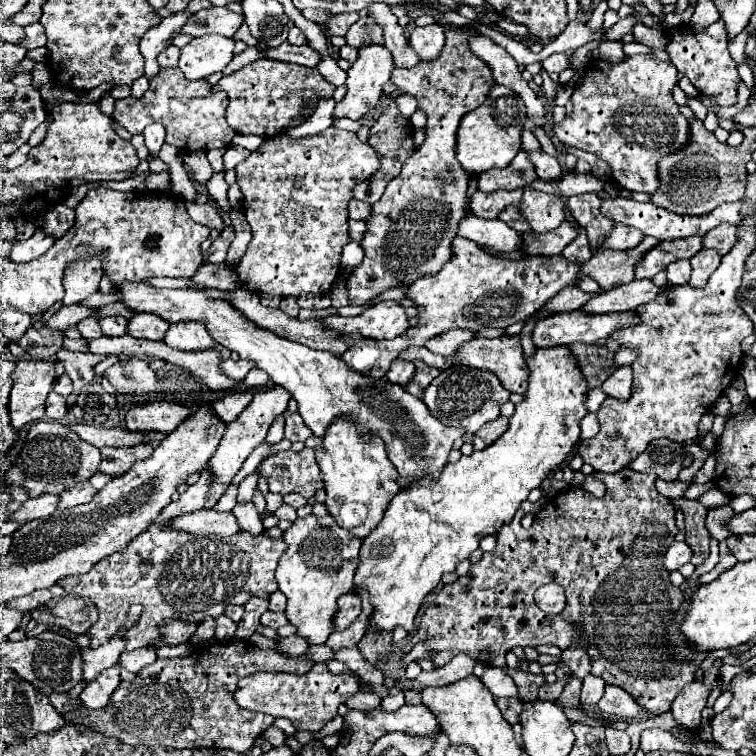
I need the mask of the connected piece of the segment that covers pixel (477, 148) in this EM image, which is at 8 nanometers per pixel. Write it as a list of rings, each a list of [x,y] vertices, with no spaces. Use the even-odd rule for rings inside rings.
[[[493,87],[487,101],[467,113],[457,131],[457,159],[469,173],[489,171],[493,167],[505,167],[521,149],[521,131],[525,123],[525,103],[521,97],[505,87]]]

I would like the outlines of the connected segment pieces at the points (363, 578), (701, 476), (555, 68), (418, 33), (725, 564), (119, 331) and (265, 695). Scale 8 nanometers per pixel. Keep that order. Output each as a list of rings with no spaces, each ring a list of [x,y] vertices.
[[[561,345],[537,349],[537,353],[527,359],[527,365],[531,369],[529,389],[525,393],[525,401],[515,405],[515,413],[509,419],[509,429],[505,435],[483,451],[473,451],[467,457],[463,455],[457,463],[447,463],[439,479],[419,479],[407,489],[401,489],[389,503],[381,523],[363,541],[353,593],[357,593],[357,587],[363,587],[373,605],[373,613],[367,619],[367,633],[393,631],[395,627],[403,627],[407,633],[411,633],[413,619],[419,613],[423,599],[439,585],[441,575],[455,571],[461,561],[469,559],[479,547],[481,537],[495,535],[505,523],[509,523],[519,509],[519,503],[527,499],[529,491],[539,487],[543,479],[555,467],[559,467],[577,445],[581,435],[579,421],[587,415],[583,405],[587,383],[577,367],[577,359],[567,347]]]
[[[714,451],[708,457],[702,468],[697,472],[697,475],[693,478],[693,483],[704,484],[706,482],[712,481],[715,477],[715,466],[716,460],[714,456]]]
[[[553,53],[543,61],[543,69],[547,73],[561,73],[569,67],[569,57],[565,53]]]
[[[433,23],[427,27],[415,27],[409,35],[409,45],[421,57],[421,61],[437,59],[437,55],[445,45],[443,27],[439,23]]]
[[[721,541],[719,543],[719,555],[721,555],[721,559],[719,559],[719,563],[715,565],[715,569],[713,571],[709,571],[709,573],[705,573],[703,577],[701,577],[701,583],[709,583],[709,581],[713,581],[713,579],[717,579],[723,571],[727,571],[727,569],[731,569],[735,563],[737,563],[737,559],[733,557],[733,553],[725,547],[725,543]]]
[[[103,317],[99,319],[101,331],[107,337],[119,337],[127,333],[127,319],[125,317]]]
[[[315,663],[305,675],[291,673],[255,673],[237,683],[235,701],[251,711],[261,711],[273,717],[287,717],[295,729],[317,733],[337,715],[337,707],[349,699],[349,691],[359,691],[351,675],[333,675],[323,663]]]

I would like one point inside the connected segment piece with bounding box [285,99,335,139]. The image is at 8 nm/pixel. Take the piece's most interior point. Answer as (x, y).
(322, 118)

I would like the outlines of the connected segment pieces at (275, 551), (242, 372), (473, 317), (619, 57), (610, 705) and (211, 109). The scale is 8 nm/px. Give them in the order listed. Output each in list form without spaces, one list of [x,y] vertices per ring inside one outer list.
[[[153,523],[147,531],[143,531],[125,551],[117,551],[105,559],[101,559],[89,573],[85,575],[73,575],[69,579],[59,579],[57,585],[65,589],[65,593],[73,593],[77,597],[89,599],[99,613],[97,623],[93,623],[87,631],[91,645],[97,647],[101,643],[107,643],[113,635],[117,635],[125,627],[125,619],[129,613],[133,599],[137,599],[139,605],[143,605],[143,615],[139,615],[137,623],[129,629],[125,629],[125,649],[139,649],[139,647],[151,647],[161,641],[159,623],[165,619],[181,619],[185,623],[201,623],[205,617],[219,617],[225,613],[227,605],[245,605],[251,597],[269,597],[273,591],[277,591],[275,581],[275,569],[281,553],[285,551],[283,537],[271,539],[265,533],[251,535],[251,533],[237,533],[231,537],[221,535],[209,535],[209,537],[195,537],[183,531],[171,531],[157,523]]]
[[[225,359],[225,361],[221,363],[221,371],[225,371],[225,375],[229,375],[229,377],[233,377],[233,379],[237,379],[237,381],[243,381],[245,375],[247,375],[247,371],[253,369],[253,367],[255,367],[255,363],[245,361],[245,359],[237,359],[237,361]]]
[[[457,237],[453,241],[453,257],[451,257],[451,261],[437,275],[417,279],[415,283],[409,285],[409,291],[407,291],[409,297],[415,301],[417,307],[421,307],[419,325],[417,327],[411,327],[409,331],[405,331],[403,335],[399,335],[399,337],[395,337],[391,341],[369,341],[369,339],[367,341],[359,341],[353,347],[349,347],[341,355],[341,359],[345,359],[345,363],[353,371],[359,371],[363,375],[381,379],[389,371],[391,361],[397,359],[397,355],[403,349],[411,347],[411,345],[421,347],[429,339],[433,339],[433,337],[437,337],[437,335],[441,335],[445,331],[451,331],[455,327],[481,331],[485,327],[507,327],[507,325],[513,325],[517,321],[523,321],[523,319],[531,317],[535,311],[539,311],[543,307],[543,303],[547,299],[551,299],[553,295],[557,295],[563,287],[575,283],[577,273],[579,273],[579,265],[577,263],[569,263],[563,255],[553,255],[553,257],[527,257],[527,259],[521,259],[521,261],[513,261],[513,259],[503,259],[503,257],[491,255],[491,253],[483,251],[481,245],[477,245],[477,243],[469,241],[469,239]]]
[[[603,41],[599,45],[599,55],[607,61],[623,61],[625,59],[625,53],[623,53],[623,41]]]
[[[607,685],[605,687],[605,695],[601,697],[601,701],[597,703],[599,709],[615,719],[637,719],[637,715],[641,715],[645,709],[631,699],[631,695],[627,691],[623,691],[621,687],[615,685]]]
[[[179,67],[161,69],[157,77],[151,79],[151,87],[141,99],[119,99],[115,103],[113,119],[119,121],[129,133],[141,133],[145,125],[159,121],[165,125],[167,143],[179,147],[181,151],[197,149],[227,149],[235,131],[227,125],[225,112],[229,104],[226,93],[211,93],[207,81],[189,81],[181,75]]]

